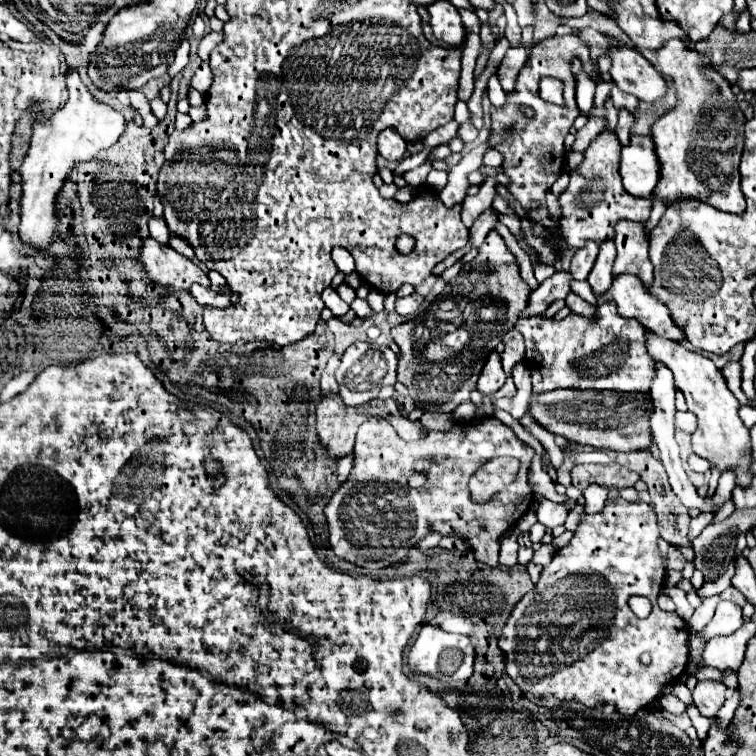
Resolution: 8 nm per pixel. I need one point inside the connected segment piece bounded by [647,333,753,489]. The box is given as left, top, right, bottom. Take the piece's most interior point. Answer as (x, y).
(721, 438)

